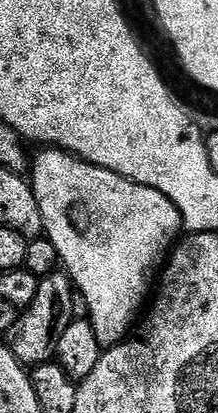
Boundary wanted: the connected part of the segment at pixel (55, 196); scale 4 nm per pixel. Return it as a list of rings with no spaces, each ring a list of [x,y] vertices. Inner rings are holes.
[[[42,148],[37,152],[39,154],[34,154],[32,158],[32,185],[36,192],[36,204],[40,204],[40,216],[44,216],[45,237],[56,248],[59,263],[70,275],[75,291],[82,294],[88,304],[88,321],[96,332],[96,340],[100,340],[103,348],[120,344],[135,329],[151,297],[152,287],[172,247],[183,233],[180,212],[176,204],[172,204],[164,192],[156,192],[156,188],[136,184],[64,150]]]

